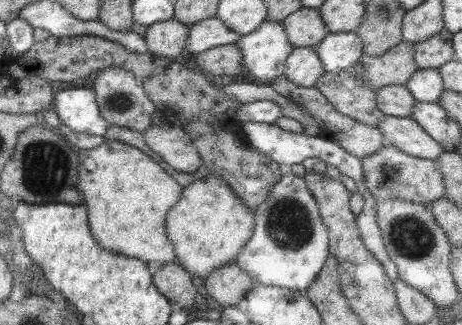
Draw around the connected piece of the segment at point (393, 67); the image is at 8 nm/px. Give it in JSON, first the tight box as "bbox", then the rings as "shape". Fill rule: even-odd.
{"bbox":[347,41,416,91],"shape":[[[402,41],[380,56],[362,53],[360,59],[347,72],[361,86],[375,91],[384,86],[404,86],[416,70],[413,44]]]}

